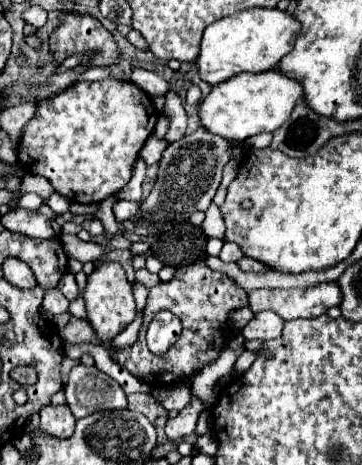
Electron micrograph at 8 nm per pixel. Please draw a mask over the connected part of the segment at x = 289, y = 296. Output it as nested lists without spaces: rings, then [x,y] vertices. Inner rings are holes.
[[[337,282],[319,284],[313,288],[293,288],[293,290],[251,290],[249,308],[257,314],[271,310],[283,320],[295,318],[317,318],[331,306],[341,304],[341,290]]]

